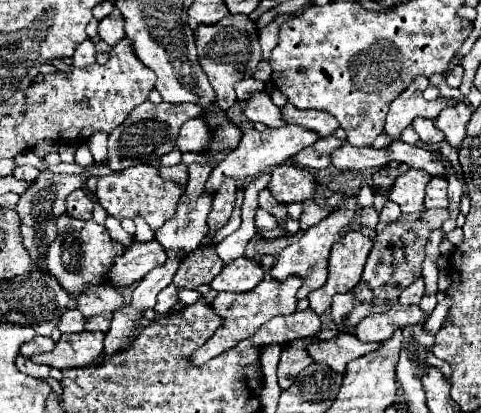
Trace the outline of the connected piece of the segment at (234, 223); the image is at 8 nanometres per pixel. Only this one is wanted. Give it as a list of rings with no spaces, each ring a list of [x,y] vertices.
[[[242,185],[238,186],[237,188],[237,195],[236,195],[236,202],[235,207],[232,212],[232,215],[228,221],[228,223],[216,233],[216,235],[212,238],[213,243],[218,244],[228,235],[232,234],[236,230],[239,229],[241,225],[241,206],[242,201],[244,199],[243,196],[244,187]]]

